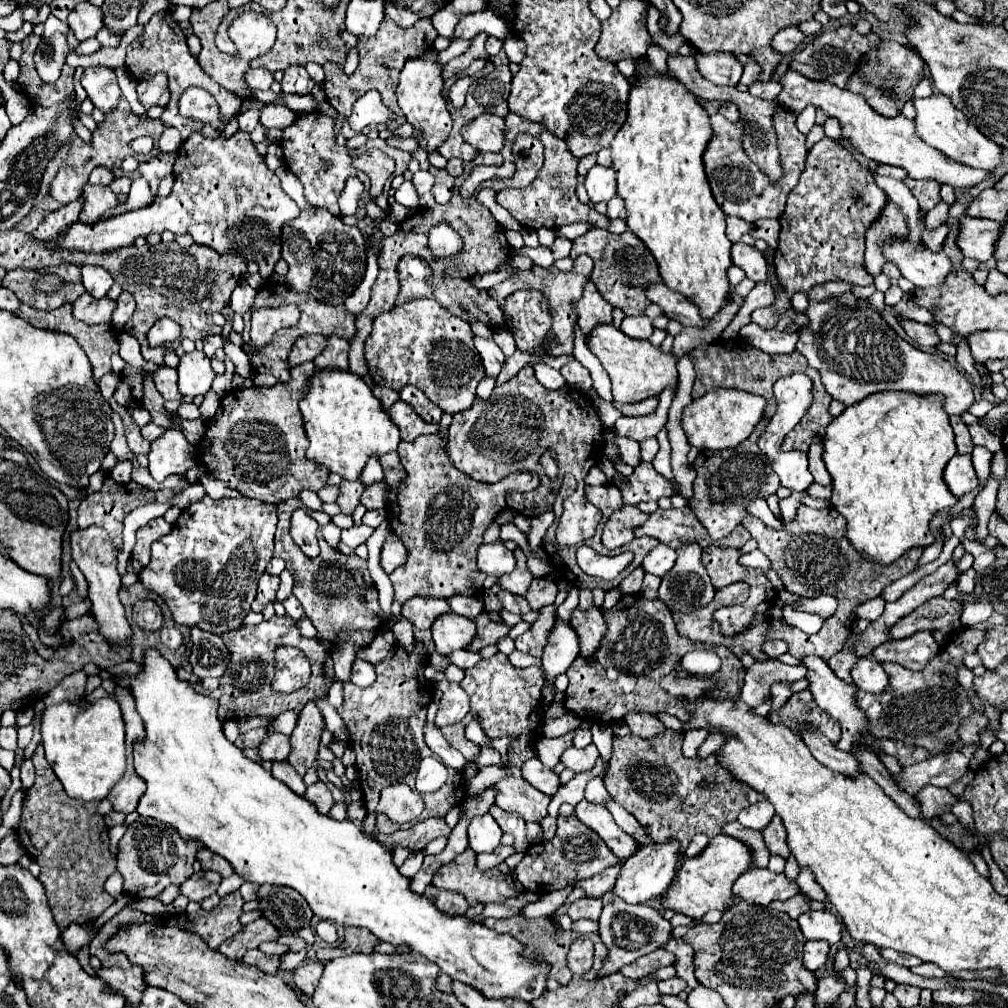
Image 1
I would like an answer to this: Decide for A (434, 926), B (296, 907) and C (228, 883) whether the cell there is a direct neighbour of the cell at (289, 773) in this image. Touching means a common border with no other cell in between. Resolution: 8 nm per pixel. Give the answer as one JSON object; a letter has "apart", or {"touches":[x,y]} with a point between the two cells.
{"A":{"touches":[285,784]},"B":"apart","C":"apart"}

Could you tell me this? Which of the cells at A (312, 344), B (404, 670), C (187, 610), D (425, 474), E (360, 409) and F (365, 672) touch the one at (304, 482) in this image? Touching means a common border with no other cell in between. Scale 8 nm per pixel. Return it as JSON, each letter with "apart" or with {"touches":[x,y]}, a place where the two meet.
{"A":{"touches":[302,363]},"B":"apart","C":{"touches":[259,500]},"D":"apart","E":{"touches":[305,430]},"F":"apart"}

